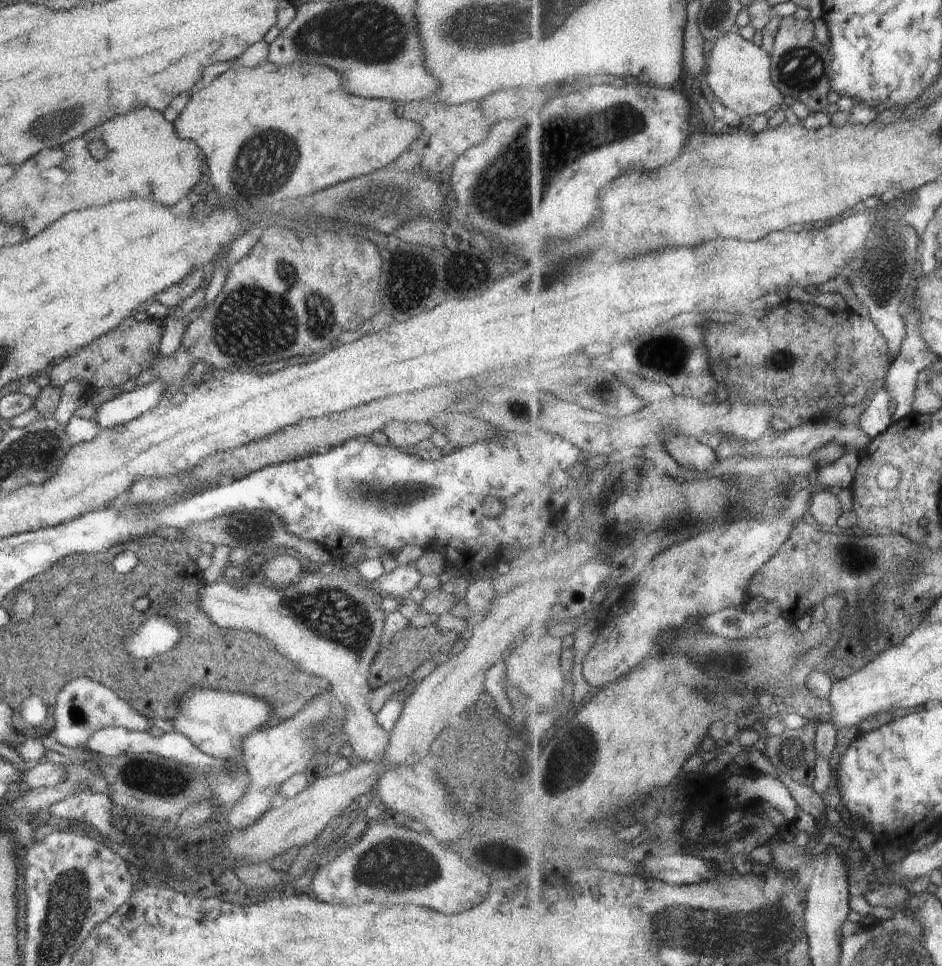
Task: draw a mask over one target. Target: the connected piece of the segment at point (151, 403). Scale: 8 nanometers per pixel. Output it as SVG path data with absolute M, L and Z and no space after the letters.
M157 382L143 387L136 386L102 403L96 409L94 420L100 429L126 424L139 414L156 407L159 404L161 391L162 386Z

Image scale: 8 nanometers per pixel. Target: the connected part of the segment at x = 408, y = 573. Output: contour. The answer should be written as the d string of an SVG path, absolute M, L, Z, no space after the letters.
M414 563L410 566L398 567L390 573L385 572L378 580L369 584L369 587L379 599L400 596L405 600L409 592L418 588L421 578L422 575Z

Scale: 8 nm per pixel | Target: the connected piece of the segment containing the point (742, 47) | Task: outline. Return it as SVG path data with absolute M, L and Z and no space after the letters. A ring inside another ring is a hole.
M736 30L719 38L709 58L708 71L705 73L709 86L717 100L725 107L736 111L739 115L767 116L778 110L776 106L786 107L786 97L783 91L772 80L773 55L768 54L762 46L743 38Z

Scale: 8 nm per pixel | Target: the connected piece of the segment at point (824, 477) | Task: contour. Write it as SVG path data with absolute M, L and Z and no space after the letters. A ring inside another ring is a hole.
M846 453L836 464L824 466L820 470L820 478L818 480L813 478L814 482L820 482L824 486L836 486L836 490L843 488L852 489L861 464L860 455Z

